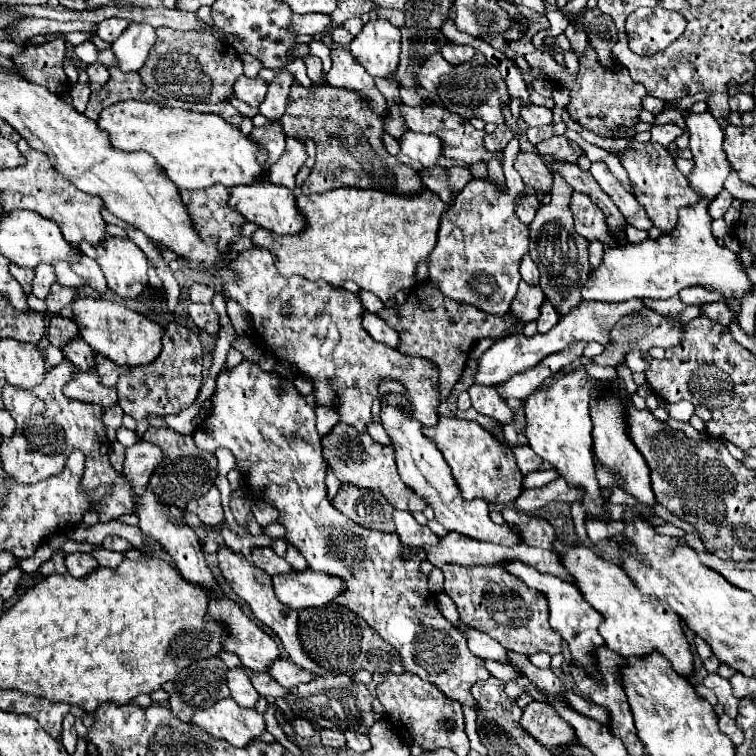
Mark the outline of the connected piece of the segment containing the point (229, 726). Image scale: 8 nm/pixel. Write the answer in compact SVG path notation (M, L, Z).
M224 698L208 710L196 712L192 720L214 738L226 740L238 748L246 748L266 732L264 714L254 708L242 708L232 698Z

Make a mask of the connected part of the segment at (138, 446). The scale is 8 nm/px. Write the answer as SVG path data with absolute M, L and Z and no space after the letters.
M136 442L134 446L126 448L126 460L124 460L124 478L132 484L132 492L138 496L144 492L152 472L156 466L160 466L166 460L166 454L150 442Z

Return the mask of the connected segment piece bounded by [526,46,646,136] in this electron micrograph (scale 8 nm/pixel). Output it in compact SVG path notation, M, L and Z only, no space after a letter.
M590 46L586 50L586 56L578 58L578 60L580 60L580 72L576 78L572 78L566 70L562 70L562 66L548 52L536 50L532 54L526 54L526 62L530 66L542 68L550 80L560 82L570 88L568 110L578 124L582 124L588 130L594 130L600 136L612 136L612 132L616 132L616 126L620 126L620 124L632 126L634 118L638 118L638 114L642 110L642 98L646 96L646 88L642 84L634 82L624 66L620 66L620 70L616 74L608 72L598 62L598 58Z

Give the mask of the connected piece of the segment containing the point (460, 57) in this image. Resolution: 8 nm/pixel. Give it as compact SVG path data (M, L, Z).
M448 40L448 42L442 46L442 50L440 50L442 56L454 60L456 64L470 60L470 58L474 56L474 52L476 52L476 50L474 50L472 46L460 46L460 44L454 44L454 42L450 42L450 40Z

